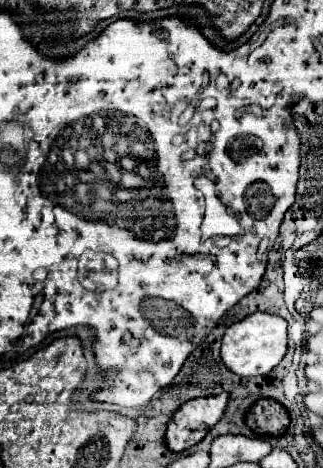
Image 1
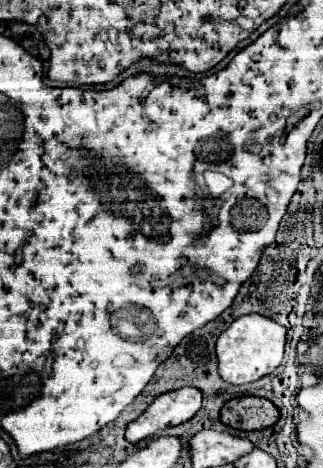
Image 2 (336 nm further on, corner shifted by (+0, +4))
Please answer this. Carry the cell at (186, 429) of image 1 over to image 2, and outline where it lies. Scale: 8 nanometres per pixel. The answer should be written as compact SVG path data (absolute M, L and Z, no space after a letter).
M181 388L157 396L149 408L127 426L125 438L131 444L137 444L159 430L167 430L191 420L201 408L201 396L201 390L197 388Z

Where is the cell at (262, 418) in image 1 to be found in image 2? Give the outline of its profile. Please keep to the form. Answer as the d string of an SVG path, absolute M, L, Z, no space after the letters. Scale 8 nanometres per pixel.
M239 396L223 404L221 422L239 430L265 430L279 420L279 408L257 396Z

